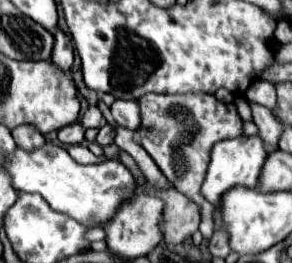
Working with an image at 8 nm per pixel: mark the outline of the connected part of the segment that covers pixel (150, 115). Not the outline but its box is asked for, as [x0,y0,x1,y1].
[137,94,243,240]

